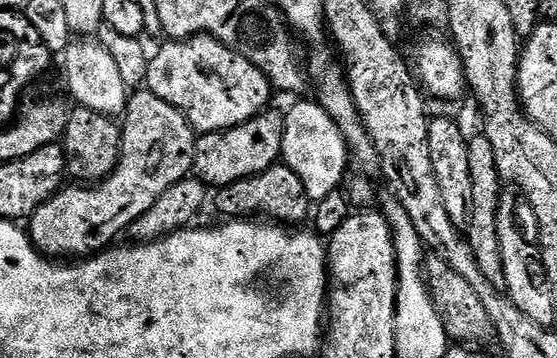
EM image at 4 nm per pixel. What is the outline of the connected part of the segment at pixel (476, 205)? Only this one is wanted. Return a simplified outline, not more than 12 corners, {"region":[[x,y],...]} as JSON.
{"region":[[468,140],[467,240],[479,271],[504,286],[497,220],[503,182],[495,150]]}

